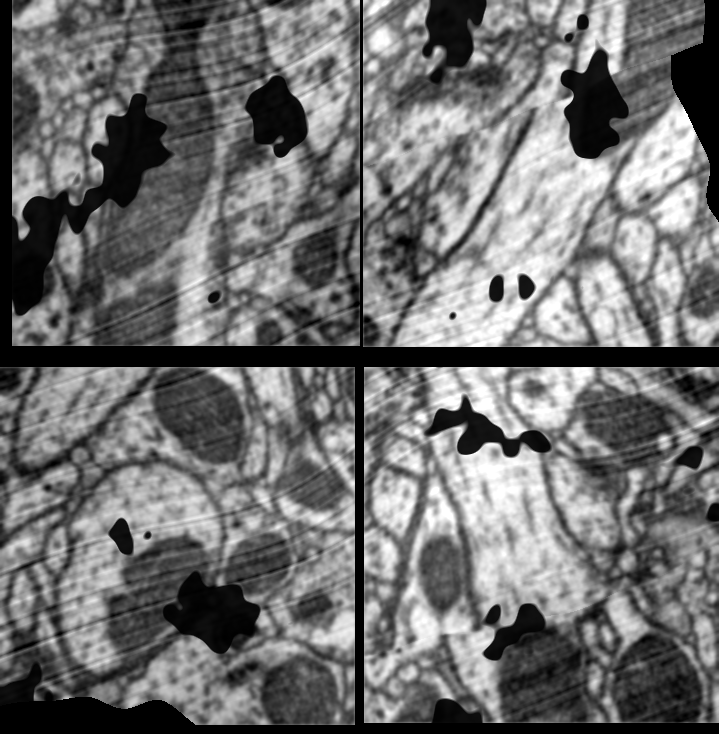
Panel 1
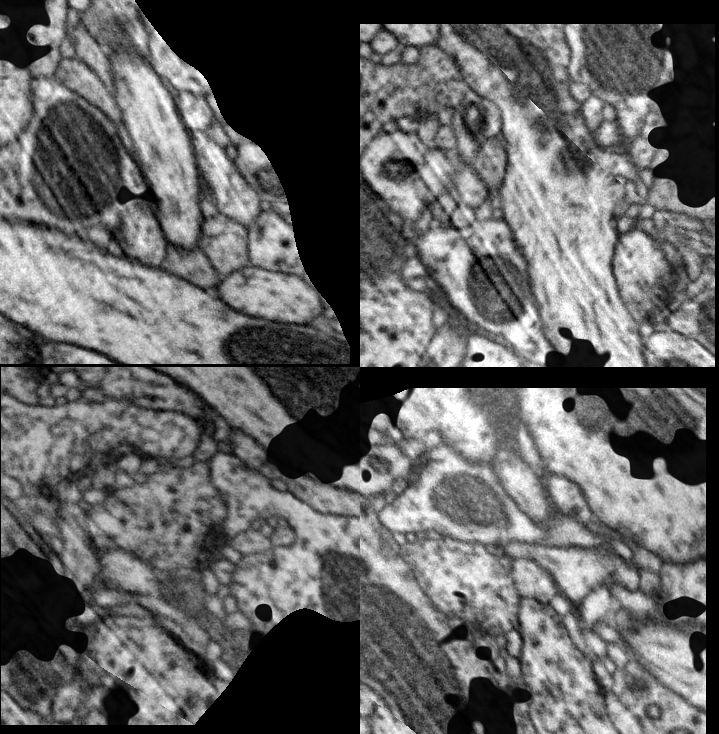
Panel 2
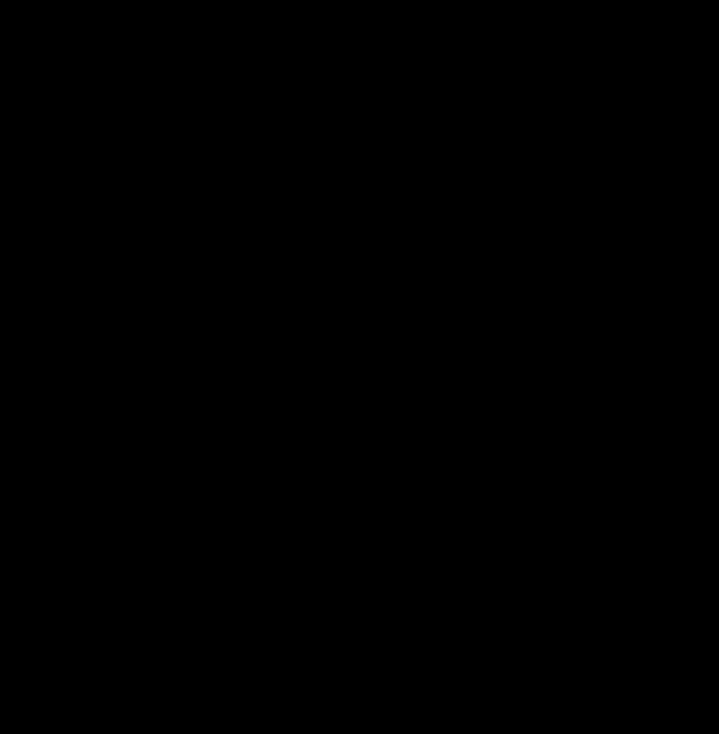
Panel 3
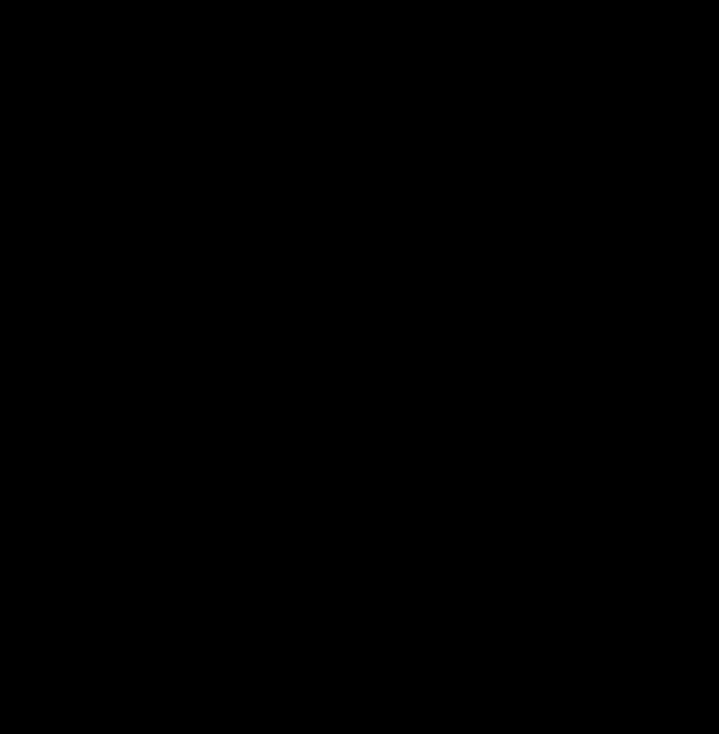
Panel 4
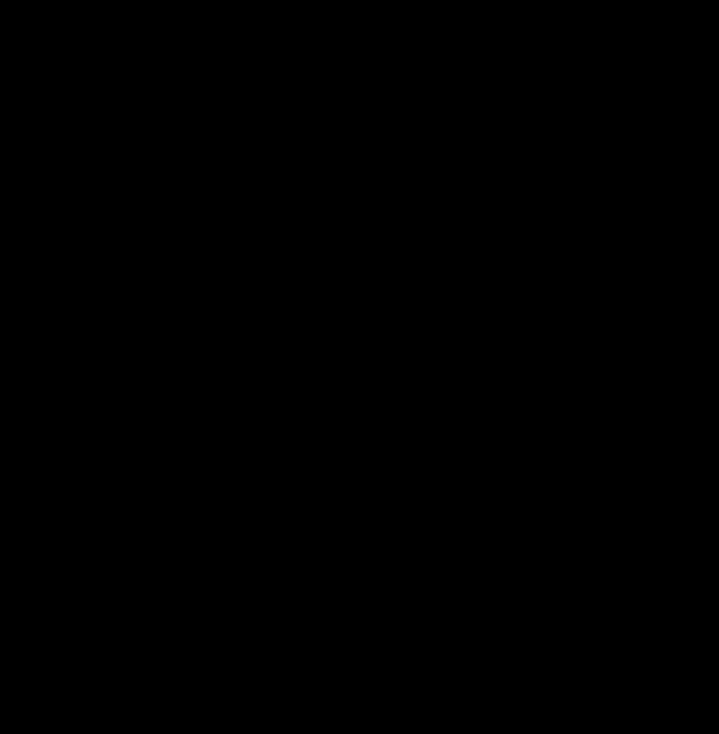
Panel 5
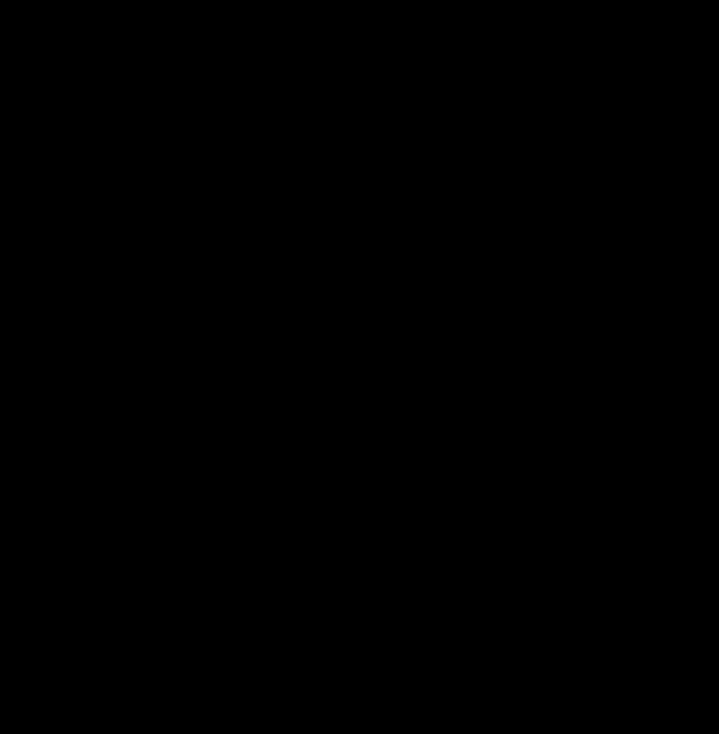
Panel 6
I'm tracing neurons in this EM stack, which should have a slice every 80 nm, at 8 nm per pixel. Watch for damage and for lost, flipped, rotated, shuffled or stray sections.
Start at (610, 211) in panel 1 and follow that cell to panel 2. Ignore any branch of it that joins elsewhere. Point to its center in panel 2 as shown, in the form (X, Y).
(193, 265)

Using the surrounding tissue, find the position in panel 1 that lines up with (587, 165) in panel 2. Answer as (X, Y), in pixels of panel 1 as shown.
(555, 651)

